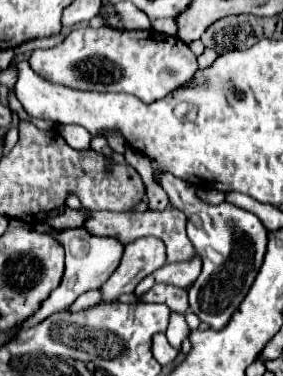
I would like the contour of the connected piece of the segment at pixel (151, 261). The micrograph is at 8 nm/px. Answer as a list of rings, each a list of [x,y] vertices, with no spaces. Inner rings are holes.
[[[141,237],[123,249],[121,263],[111,277],[99,287],[103,303],[117,301],[123,293],[133,293],[135,285],[165,265],[165,245],[157,237]]]

